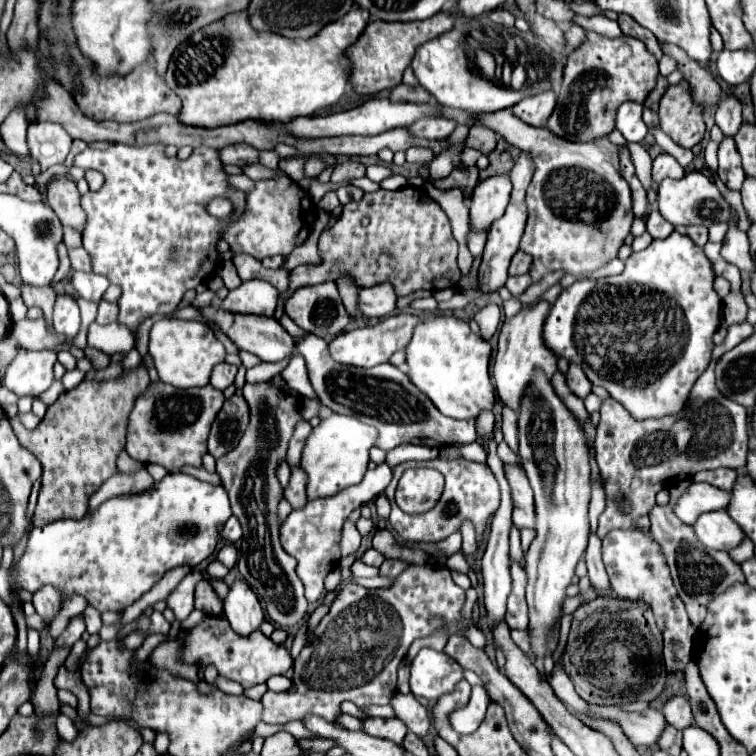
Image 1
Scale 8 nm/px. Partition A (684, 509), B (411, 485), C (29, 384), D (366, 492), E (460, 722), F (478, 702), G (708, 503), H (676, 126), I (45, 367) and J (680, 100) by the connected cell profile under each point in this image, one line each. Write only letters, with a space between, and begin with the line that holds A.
A G
B
C I
D
E F
H J

